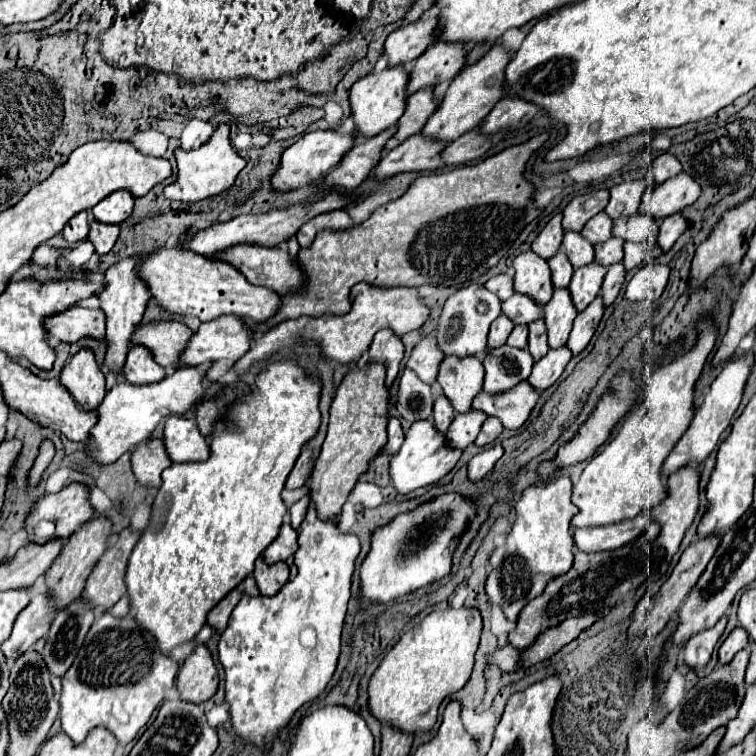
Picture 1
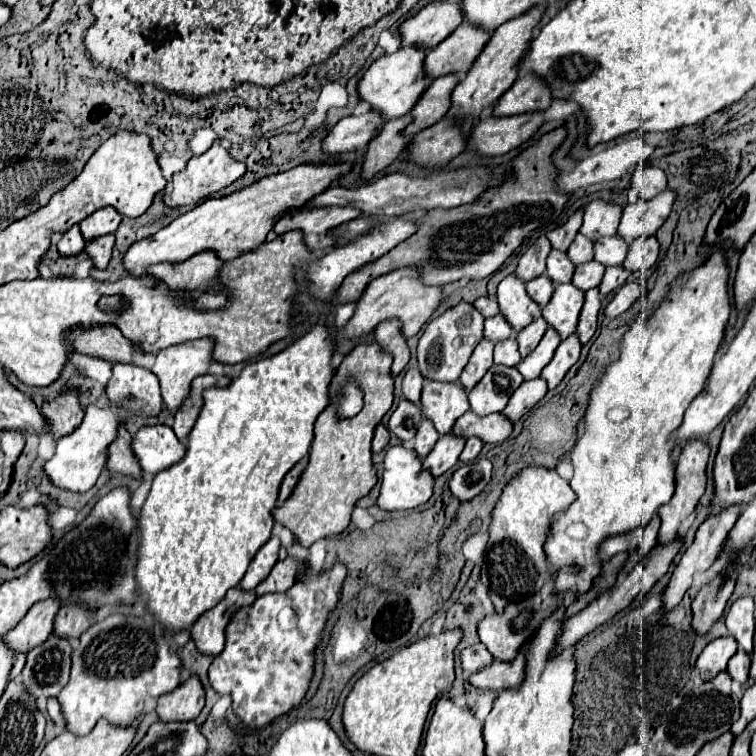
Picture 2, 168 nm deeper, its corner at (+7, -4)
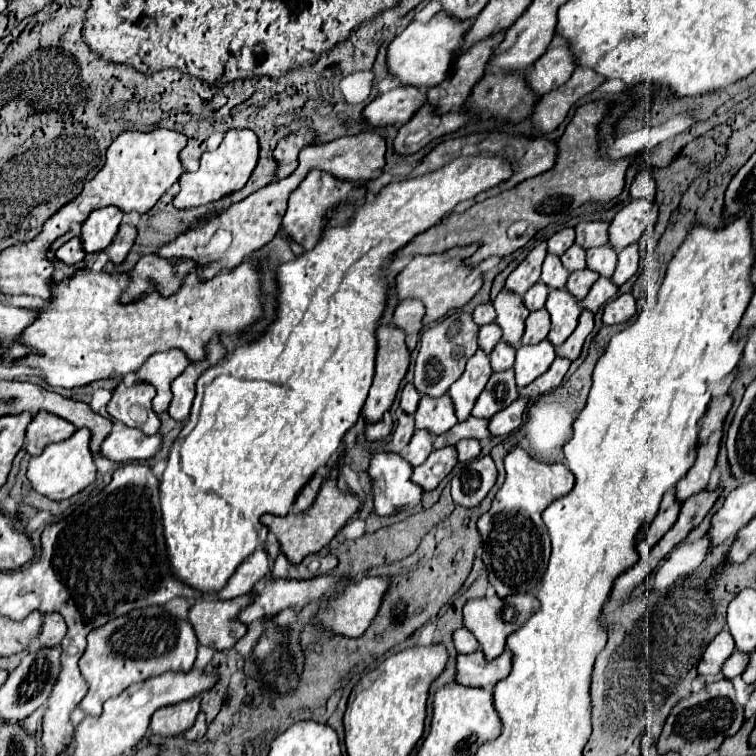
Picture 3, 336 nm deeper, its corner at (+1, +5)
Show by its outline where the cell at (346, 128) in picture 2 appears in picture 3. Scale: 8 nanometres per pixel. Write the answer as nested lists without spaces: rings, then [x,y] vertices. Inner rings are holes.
[[[403,86],[377,96],[365,110],[363,116],[373,126],[387,126],[387,124],[405,124],[411,120],[411,116],[427,102],[425,92],[421,92],[415,86]]]

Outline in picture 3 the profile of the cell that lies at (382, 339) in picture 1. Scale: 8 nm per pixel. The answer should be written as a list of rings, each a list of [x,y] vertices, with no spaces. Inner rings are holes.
[[[415,298],[401,300],[399,306],[395,308],[393,322],[397,328],[401,328],[407,334],[407,348],[409,350],[413,350],[417,344],[417,334],[423,328],[423,322],[421,322],[423,314],[425,314],[425,306],[423,306],[423,302],[419,302]]]

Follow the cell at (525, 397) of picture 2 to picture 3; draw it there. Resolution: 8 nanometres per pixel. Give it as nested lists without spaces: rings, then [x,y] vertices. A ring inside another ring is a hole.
[[[517,398],[517,402],[513,402],[511,406],[507,406],[499,414],[495,414],[495,418],[491,418],[489,426],[487,426],[489,438],[507,436],[513,430],[517,430],[521,426],[521,418],[523,418],[525,406],[527,406],[527,398]]]

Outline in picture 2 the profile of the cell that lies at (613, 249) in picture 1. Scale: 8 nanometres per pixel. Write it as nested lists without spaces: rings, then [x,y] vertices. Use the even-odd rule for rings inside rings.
[[[593,259],[589,263],[583,263],[581,267],[575,269],[575,275],[573,275],[573,283],[577,283],[577,287],[581,291],[587,291],[591,287],[597,287],[605,275],[605,269],[607,267],[601,267],[599,263],[593,263]]]

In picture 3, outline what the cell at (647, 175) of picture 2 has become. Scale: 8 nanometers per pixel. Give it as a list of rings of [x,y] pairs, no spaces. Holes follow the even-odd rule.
[[[639,172],[631,184],[631,190],[629,190],[631,198],[637,200],[637,198],[647,198],[653,202],[655,198],[655,180],[651,174],[647,172]]]

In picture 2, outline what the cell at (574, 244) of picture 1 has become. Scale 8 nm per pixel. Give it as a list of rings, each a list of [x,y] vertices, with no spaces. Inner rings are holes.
[[[553,249],[547,257],[547,275],[553,279],[553,283],[567,283],[571,281],[575,273],[575,265],[569,263],[569,257],[565,251]]]

